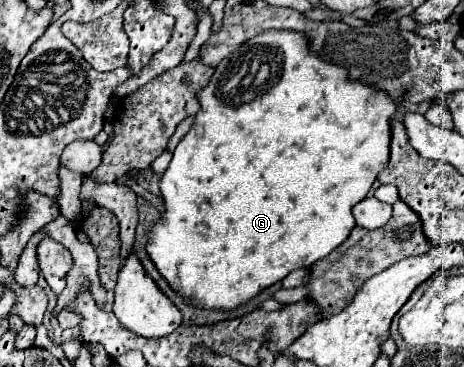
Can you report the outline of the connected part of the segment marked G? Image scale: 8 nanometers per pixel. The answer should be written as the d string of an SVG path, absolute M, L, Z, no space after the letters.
M266 31L266 33L256 35L256 39L252 39L250 45L268 43L268 63L262 63L262 67L254 65L252 71L248 71L244 77L240 77L240 73L234 73L232 63L230 63L224 69L224 79L228 79L228 83L222 87L222 91L198 93L202 109L198 111L192 129L178 143L174 157L160 179L160 195L164 199L164 213L150 227L146 235L148 237L146 253L150 261L154 263L154 267L168 281L168 285L178 295L184 297L186 303L194 303L200 309L214 309L214 311L238 309L240 305L248 303L258 293L262 293L262 289L274 285L276 281L282 281L290 271L298 267L308 269L316 261L330 255L342 241L346 241L346 237L356 225L356 221L352 219L352 207L368 195L372 183L376 181L376 175L388 165L388 153L390 153L388 119L396 113L396 103L392 103L388 95L380 95L380 91L372 91L372 87L364 87L364 83L350 81L348 71L344 71L342 67L324 63L318 55L308 53L308 39L304 39L304 35L296 35L296 31Z

